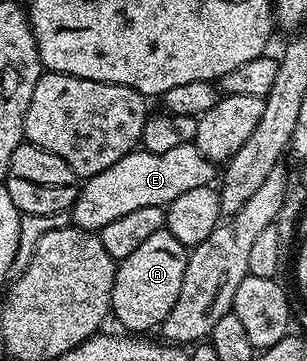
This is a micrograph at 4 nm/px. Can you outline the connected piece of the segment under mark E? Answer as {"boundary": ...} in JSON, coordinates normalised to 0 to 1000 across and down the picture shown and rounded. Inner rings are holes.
{"boundary":[[[625,396],[531,424],[440,418],[404,429],[404,440],[352,463],[352,474],[326,474],[326,485],[300,485],[264,504],[235,571],[235,612],[251,632],[316,640],[365,618],[365,607],[391,607],[391,596],[417,596],[453,573],[547,571],[560,551],[599,540],[599,529],[681,512],[700,490],[700,449],[651,429]]]}

